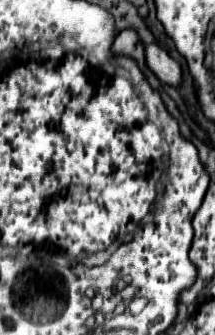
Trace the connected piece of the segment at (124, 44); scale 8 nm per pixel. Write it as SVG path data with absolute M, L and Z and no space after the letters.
M133 28L121 30L117 40L115 40L115 44L113 44L113 50L117 54L125 54L125 56L135 58L139 62L139 68L147 70L147 64L145 64L145 44L139 38L137 30L133 30Z

